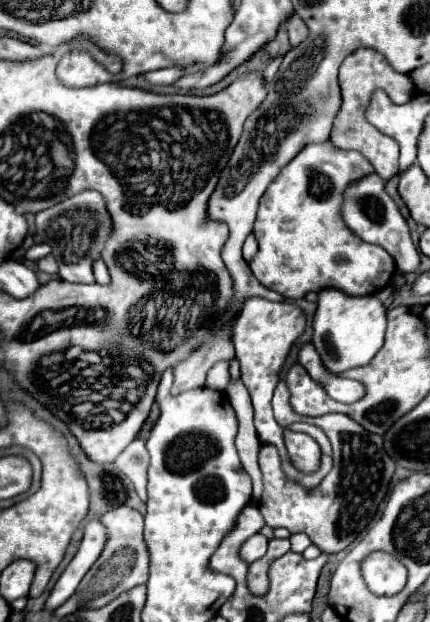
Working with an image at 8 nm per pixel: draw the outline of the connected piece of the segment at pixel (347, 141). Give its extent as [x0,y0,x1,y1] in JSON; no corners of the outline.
[330,48,414,180]

